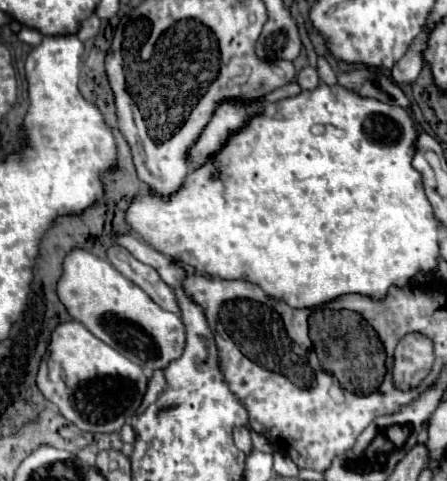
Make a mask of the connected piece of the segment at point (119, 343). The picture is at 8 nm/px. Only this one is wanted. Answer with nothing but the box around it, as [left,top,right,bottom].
[59,250,185,368]

